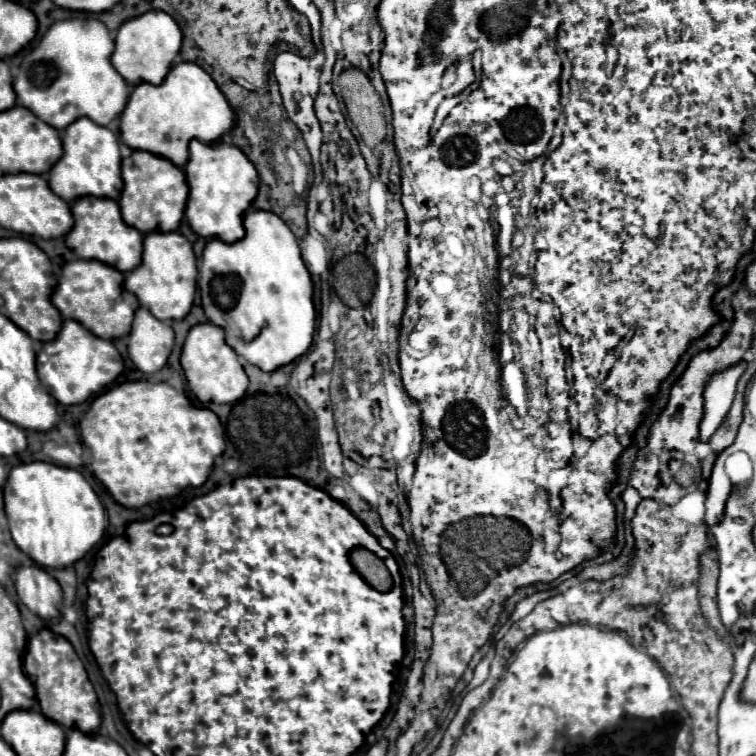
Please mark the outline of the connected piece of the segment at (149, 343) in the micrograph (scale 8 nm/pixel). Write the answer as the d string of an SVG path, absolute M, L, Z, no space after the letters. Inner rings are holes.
M145 307L135 311L135 319L129 331L127 353L135 367L143 373L155 373L165 363L173 349L171 321L155 319Z

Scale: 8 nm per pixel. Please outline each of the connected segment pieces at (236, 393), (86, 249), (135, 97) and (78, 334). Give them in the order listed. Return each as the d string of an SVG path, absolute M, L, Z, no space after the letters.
M199 323L189 329L181 351L181 367L191 393L201 403L235 403L247 391L247 375L237 353L225 343L225 333L213 323Z
M81 197L71 203L71 213L73 213L75 225L65 235L65 245L79 259L97 259L101 263L115 267L121 273L131 271L131 267L139 263L139 251L143 251L143 245L141 245L143 233L123 223L117 201L101 199L101 197Z
M183 61L169 69L161 85L139 83L133 89L119 117L119 133L127 147L149 151L183 167L187 163L187 143L191 139L213 143L233 127L233 121L235 113L215 81L197 63Z
M65 319L59 335L53 341L43 343L37 355L37 373L51 397L61 405L77 405L97 395L103 387L113 383L123 371L123 359L111 341L91 335L81 323Z

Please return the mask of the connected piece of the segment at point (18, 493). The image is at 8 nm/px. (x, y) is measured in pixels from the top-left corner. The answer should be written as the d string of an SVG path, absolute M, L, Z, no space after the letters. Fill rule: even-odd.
M45 461L21 463L11 469L3 495L13 541L41 567L71 565L105 533L105 509L87 479L75 469Z

